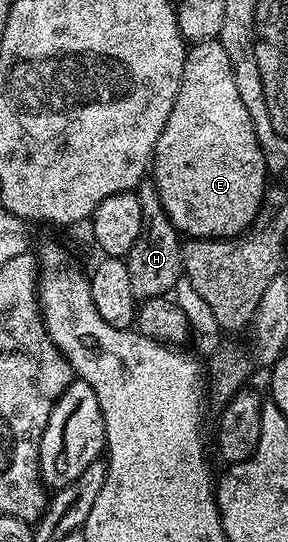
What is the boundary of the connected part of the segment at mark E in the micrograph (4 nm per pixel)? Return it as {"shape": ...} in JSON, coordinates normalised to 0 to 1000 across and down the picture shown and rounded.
{"shape":[[[726,72],[705,79],[670,81],[649,92],[646,111],[639,113],[639,142],[625,149],[625,164],[611,172],[611,194],[597,194],[597,208],[583,208],[583,231],[569,231],[569,245],[556,245],[556,260],[535,277],[528,336],[535,347],[549,351],[549,362],[569,378],[576,399],[597,406],[622,428],[646,437],[677,441],[799,441],[813,434],[837,434],[896,399],[896,387],[910,382],[910,367],[924,362],[931,343],[924,293],[910,286],[910,269],[896,266],[889,238],[875,231],[875,216],[833,179],[833,164],[819,164],[819,142],[813,140],[792,98],[757,72]]]}

